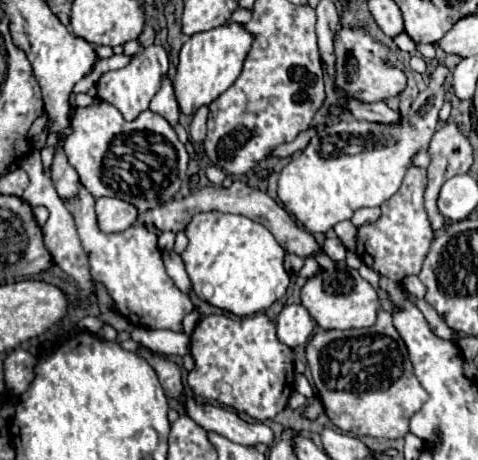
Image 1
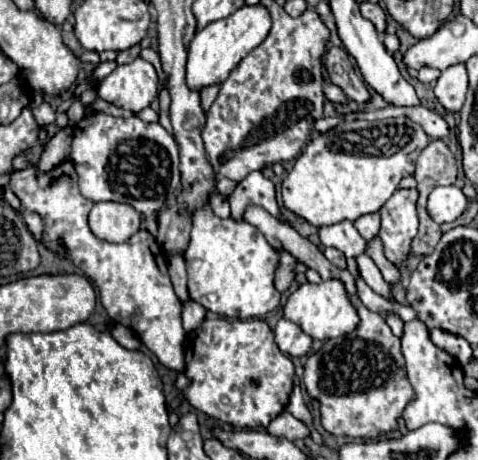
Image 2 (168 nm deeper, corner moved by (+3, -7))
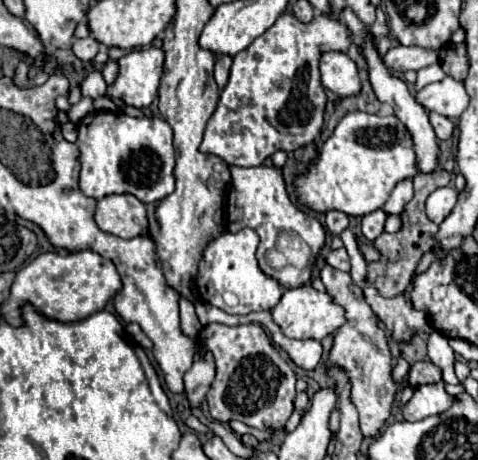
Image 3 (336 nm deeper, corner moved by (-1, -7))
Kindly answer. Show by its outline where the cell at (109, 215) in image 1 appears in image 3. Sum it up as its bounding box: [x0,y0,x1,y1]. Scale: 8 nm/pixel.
[95,195,147,239]

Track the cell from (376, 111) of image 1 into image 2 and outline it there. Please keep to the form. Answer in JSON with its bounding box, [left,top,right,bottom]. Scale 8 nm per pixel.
[325,81,349,103]

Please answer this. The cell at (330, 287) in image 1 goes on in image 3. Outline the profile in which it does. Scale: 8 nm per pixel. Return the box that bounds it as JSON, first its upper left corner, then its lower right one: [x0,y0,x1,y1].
[273,285,347,341]

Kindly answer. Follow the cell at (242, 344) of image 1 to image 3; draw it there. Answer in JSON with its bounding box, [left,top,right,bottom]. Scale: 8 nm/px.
[199,323,295,429]

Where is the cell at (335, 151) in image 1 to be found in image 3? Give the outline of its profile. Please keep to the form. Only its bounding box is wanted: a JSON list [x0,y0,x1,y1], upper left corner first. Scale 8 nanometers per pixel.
[293,111,417,217]

